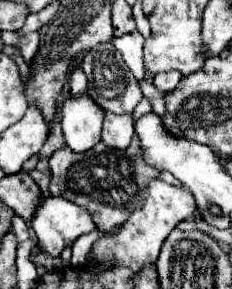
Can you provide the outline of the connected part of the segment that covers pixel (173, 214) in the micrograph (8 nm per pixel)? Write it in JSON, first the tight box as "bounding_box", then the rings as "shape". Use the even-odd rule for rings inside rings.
{"bounding_box":[92,182,196,272],"shape":[[[150,182],[150,198],[146,200],[146,204],[132,212],[128,222],[118,230],[118,234],[114,236],[100,236],[94,244],[92,244],[92,258],[94,260],[110,260],[114,262],[114,266],[126,266],[132,272],[140,272],[150,264],[156,264],[160,248],[166,240],[166,236],[176,228],[178,222],[188,220],[194,212],[196,212],[196,202],[192,198],[192,194],[170,186],[166,182]]]}

